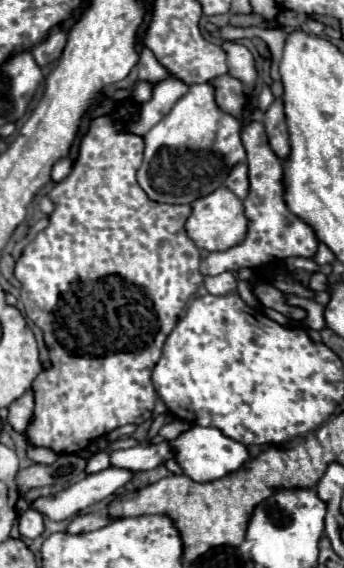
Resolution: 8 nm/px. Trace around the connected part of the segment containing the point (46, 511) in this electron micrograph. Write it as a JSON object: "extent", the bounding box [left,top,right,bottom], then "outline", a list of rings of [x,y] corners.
{"extent":[30,468,132,522],"outline":[[[106,468],[96,474],[88,474],[84,480],[72,484],[70,488],[50,494],[50,496],[38,496],[30,500],[30,508],[40,512],[42,516],[60,522],[70,520],[78,512],[86,510],[94,502],[100,502],[114,494],[120,486],[124,486],[132,478],[130,470],[118,470],[118,468]]]}

